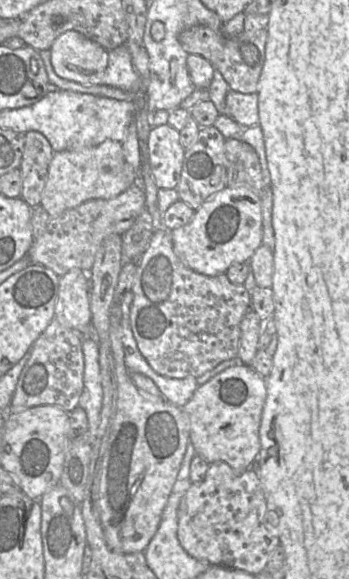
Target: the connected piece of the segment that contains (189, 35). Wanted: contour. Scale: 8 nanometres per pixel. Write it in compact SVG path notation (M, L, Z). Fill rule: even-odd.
M195 25L179 35L179 41L188 54L198 54L212 63L228 83L230 89L242 93L257 93L258 82L265 61L267 30L243 31L234 37L225 37L221 30Z

